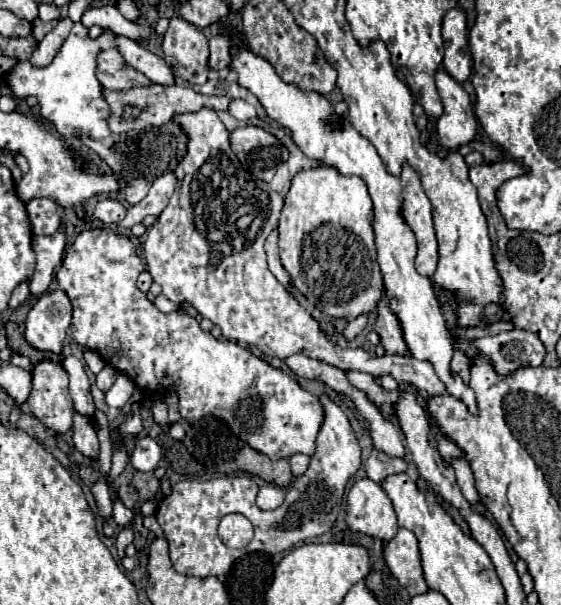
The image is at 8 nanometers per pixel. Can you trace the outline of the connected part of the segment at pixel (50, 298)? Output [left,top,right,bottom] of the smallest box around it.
[24,289,72,355]

